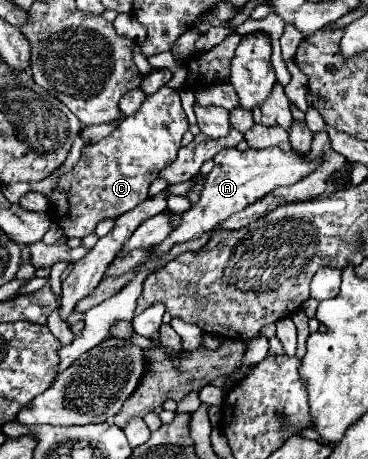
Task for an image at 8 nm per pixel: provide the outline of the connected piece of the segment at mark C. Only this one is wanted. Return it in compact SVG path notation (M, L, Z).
M162 86L158 92L150 94L144 100L144 104L140 106L138 112L122 118L120 126L110 136L106 136L104 140L100 140L96 144L86 144L82 148L82 156L74 164L74 168L70 172L58 176L56 186L48 194L48 200L54 204L54 214L56 214L60 228L64 230L64 234L68 238L88 236L96 230L98 222L102 222L106 218L116 220L124 212L128 212L134 206L138 206L140 202L144 202L148 198L148 188L158 178L160 170L164 170L170 162L176 160L180 142L182 142L182 136L186 130L188 130L188 118L180 106L178 92L168 86Z

